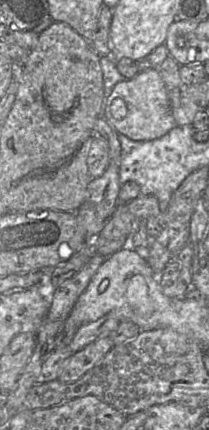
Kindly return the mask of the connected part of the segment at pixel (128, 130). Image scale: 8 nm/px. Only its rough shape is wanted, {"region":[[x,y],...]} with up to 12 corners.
{"region":[[157,69],[118,82],[102,116],[134,141],[177,126]]}

